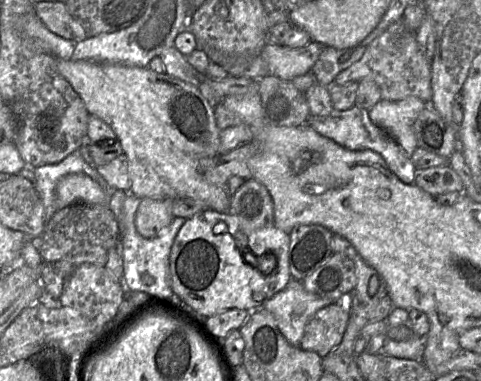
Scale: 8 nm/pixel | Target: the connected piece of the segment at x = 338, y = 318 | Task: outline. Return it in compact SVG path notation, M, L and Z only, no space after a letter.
M345 301L319 309L307 322L298 347L324 358L341 343L349 317Z

